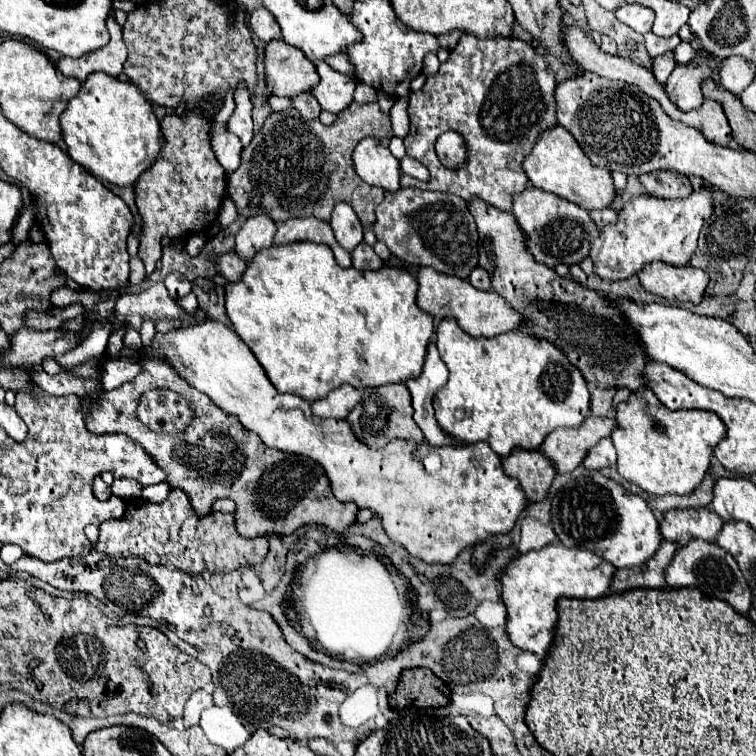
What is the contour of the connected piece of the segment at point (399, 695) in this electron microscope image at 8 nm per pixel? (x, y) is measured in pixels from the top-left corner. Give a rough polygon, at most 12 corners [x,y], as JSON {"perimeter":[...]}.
{"perimeter":[[406,669],[390,707],[446,707],[450,687],[430,669]]}

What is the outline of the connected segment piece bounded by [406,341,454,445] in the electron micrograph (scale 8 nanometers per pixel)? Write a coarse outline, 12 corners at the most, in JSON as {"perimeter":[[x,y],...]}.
{"perimeter":[[434,341],[420,377],[406,381],[414,421],[430,445],[454,445],[438,427],[432,397],[448,379]]}

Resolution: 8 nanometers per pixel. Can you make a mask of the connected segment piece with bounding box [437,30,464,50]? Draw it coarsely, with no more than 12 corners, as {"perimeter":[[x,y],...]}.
{"perimeter":[[452,31],[439,35],[437,40],[441,47],[448,50],[455,48],[463,31]]}

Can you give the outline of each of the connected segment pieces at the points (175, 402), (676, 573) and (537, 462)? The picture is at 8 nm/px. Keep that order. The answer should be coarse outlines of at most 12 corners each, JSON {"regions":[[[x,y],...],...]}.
{"regions":[[[152,389],[138,419],[154,433],[182,433],[194,409],[170,389]],[[690,541],[666,569],[674,589],[696,587],[748,615],[754,601],[734,557]],[[540,451],[502,459],[528,501],[544,501],[556,477]]]}

